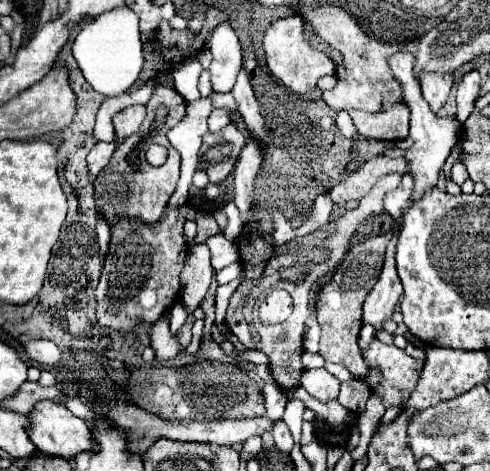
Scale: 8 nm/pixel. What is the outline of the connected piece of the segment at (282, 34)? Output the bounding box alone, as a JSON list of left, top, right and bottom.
[264,16,334,94]

